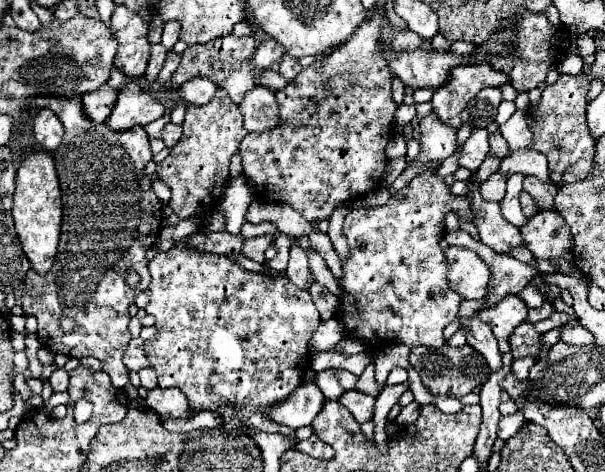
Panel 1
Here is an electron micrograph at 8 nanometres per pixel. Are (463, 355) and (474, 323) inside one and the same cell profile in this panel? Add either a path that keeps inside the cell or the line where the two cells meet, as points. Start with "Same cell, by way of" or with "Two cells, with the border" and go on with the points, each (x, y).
Two cells, with the border (466, 343), (469, 343), (485, 357), (492, 371)

